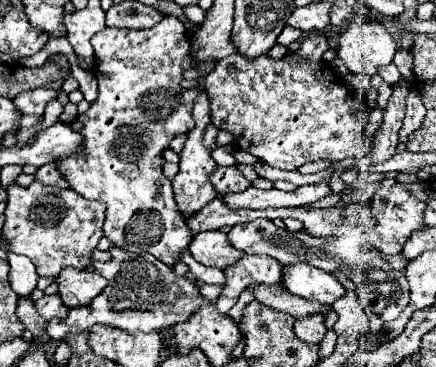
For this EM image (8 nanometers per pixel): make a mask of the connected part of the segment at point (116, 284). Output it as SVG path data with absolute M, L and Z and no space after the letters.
M111 247L109 253L113 255L109 263L101 261L95 263L95 271L103 275L109 281L109 285L103 289L101 295L93 299L93 303L89 303L89 307L69 309L67 319L57 317L47 321L45 331L53 341L61 341L69 333L81 333L81 331L89 333L93 325L117 327L129 333L159 331L189 319L189 315L205 303L193 281L189 281L187 277L179 277L171 267L157 261L155 257L129 253L119 247Z

